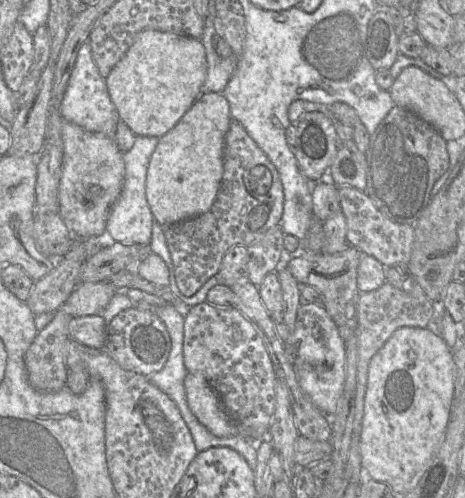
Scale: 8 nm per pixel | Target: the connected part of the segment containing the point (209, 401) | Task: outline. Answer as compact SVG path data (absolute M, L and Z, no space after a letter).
M188 372L184 379L187 402L192 413L216 437L239 435L239 427L226 413L220 397L201 373Z

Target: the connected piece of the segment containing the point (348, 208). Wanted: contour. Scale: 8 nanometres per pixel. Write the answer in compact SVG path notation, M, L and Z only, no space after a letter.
M344 185L338 187L340 208L346 220L346 240L349 245L358 249L362 254L376 258L383 266L408 265L414 242L414 227L410 224L400 224L388 219L374 205L365 191L358 190L352 186Z

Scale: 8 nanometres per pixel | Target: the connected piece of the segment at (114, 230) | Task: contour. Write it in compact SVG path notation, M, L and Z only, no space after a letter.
M136 136L136 140L132 149L123 153L123 160L125 164L123 187L120 196L113 205L108 216L106 224L106 235L108 241L122 243L123 245L137 244L142 246L149 246L150 252L159 255L168 267L169 288L171 292L185 304L192 307L205 302L209 290L219 283L217 277L213 276L191 297L183 295L176 284L174 267L164 234L165 227L161 226L157 221L155 221L146 196L148 167L151 156L158 144L158 141L158 137Z

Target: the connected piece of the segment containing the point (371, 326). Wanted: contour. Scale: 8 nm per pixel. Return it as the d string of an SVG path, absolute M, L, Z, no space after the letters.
M385 282L378 289L361 292L358 299L355 332L358 341L358 361L356 373L354 435L360 435L364 415L364 402L368 381L368 370L371 358L379 351L392 334L401 327L427 328L434 314L434 303L427 297L419 284L413 284L410 291L404 291Z

